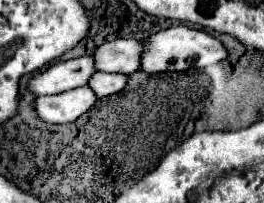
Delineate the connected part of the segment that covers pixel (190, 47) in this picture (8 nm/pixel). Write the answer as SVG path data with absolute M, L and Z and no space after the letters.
M172 26L146 38L146 50L142 54L142 70L144 72L166 72L166 70L180 72L188 68L206 68L210 64L224 60L226 56L228 56L228 50L212 34L204 30L186 28L186 26Z

